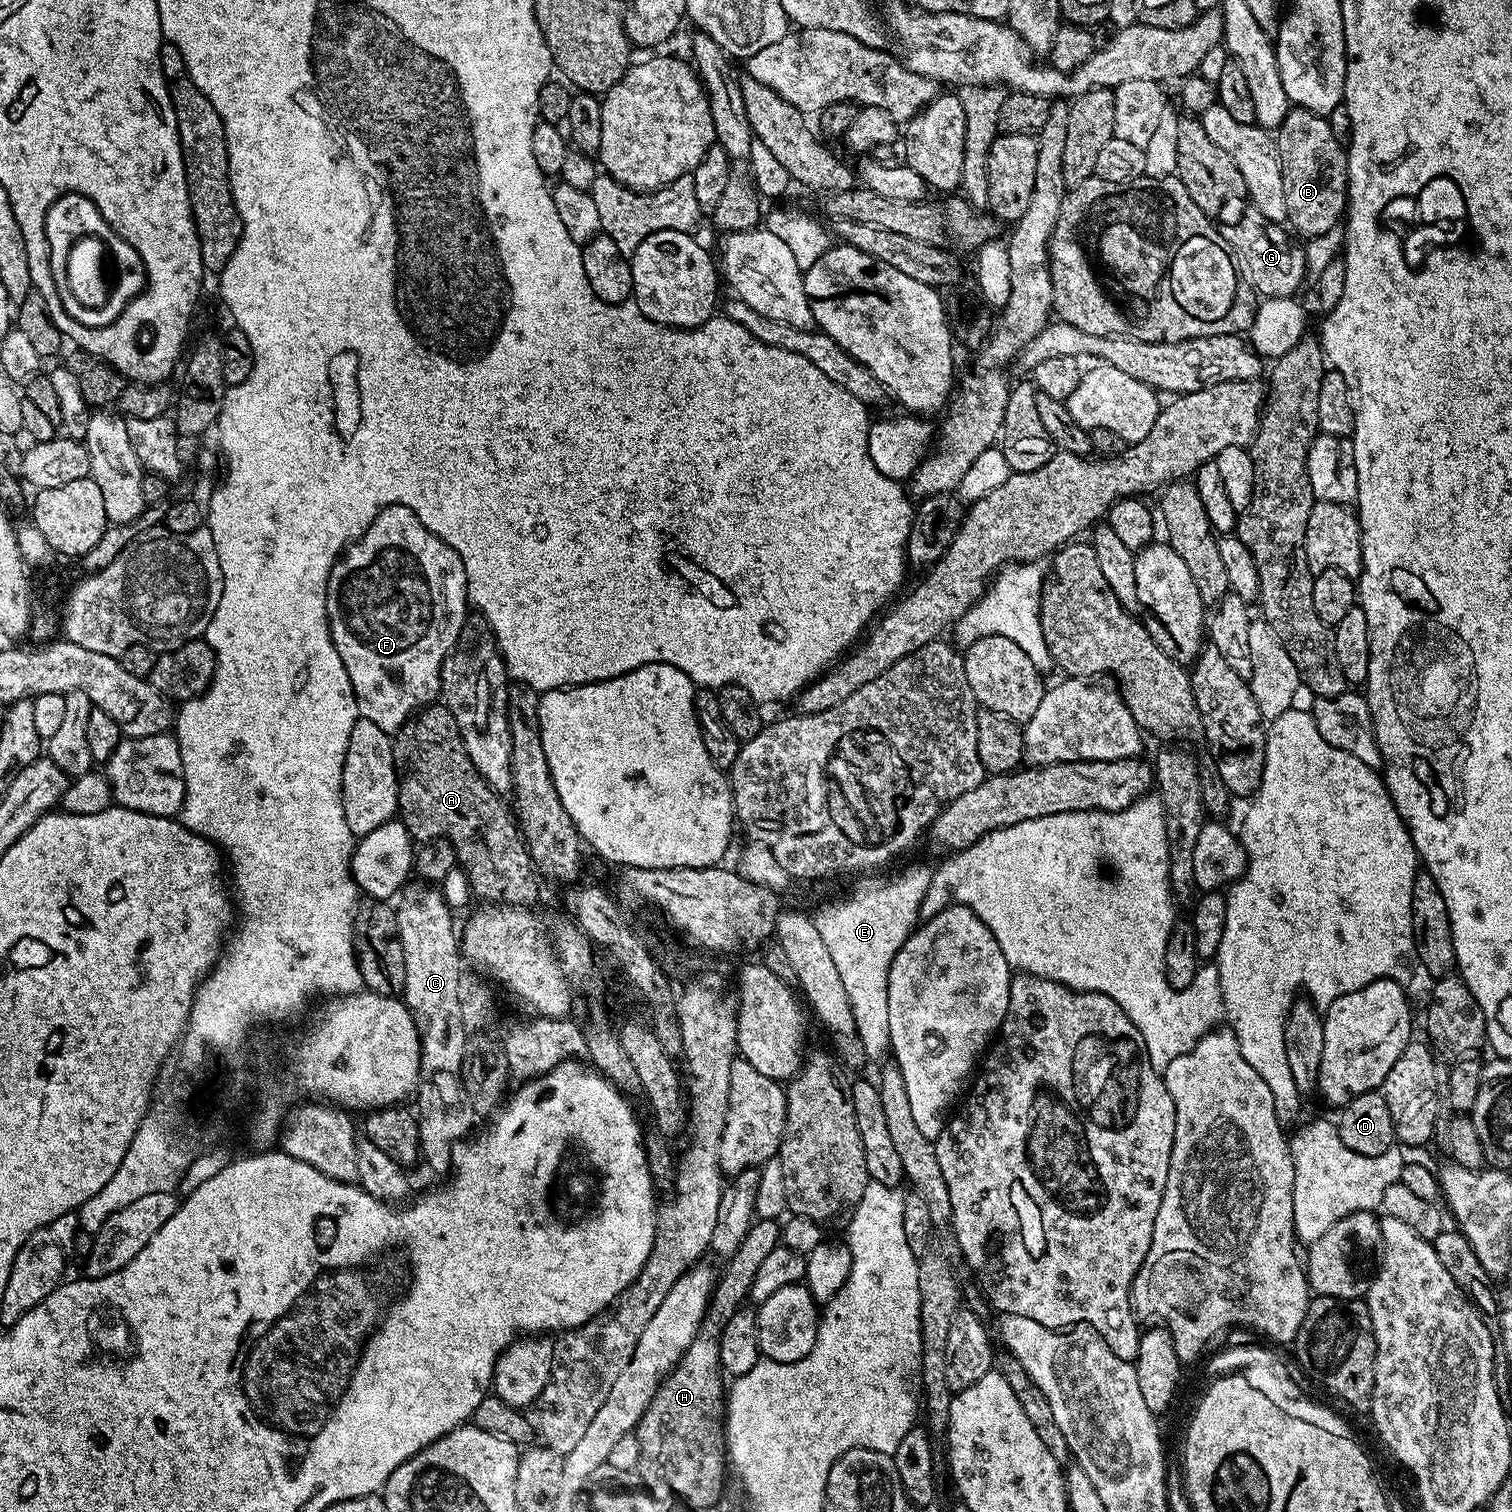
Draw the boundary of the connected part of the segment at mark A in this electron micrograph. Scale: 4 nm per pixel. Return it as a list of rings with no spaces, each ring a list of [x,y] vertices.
[[[433,702],[415,720],[408,744],[416,748],[420,760],[414,761],[412,768],[401,767],[398,772],[396,807],[400,823],[406,826],[413,841],[445,836],[452,843],[457,865],[467,874],[473,897],[481,896],[481,901],[493,904],[535,905],[541,877],[509,805],[500,801],[501,793],[495,792],[470,762],[454,714],[443,703]]]

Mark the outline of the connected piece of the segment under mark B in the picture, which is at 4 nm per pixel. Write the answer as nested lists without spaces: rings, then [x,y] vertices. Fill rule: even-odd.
[[[1295,106],[1289,107],[1274,139],[1286,190],[1287,223],[1293,224],[1304,236],[1326,235],[1339,220],[1341,223],[1348,207],[1348,153],[1345,145],[1338,138],[1334,138],[1334,130],[1325,117]]]

